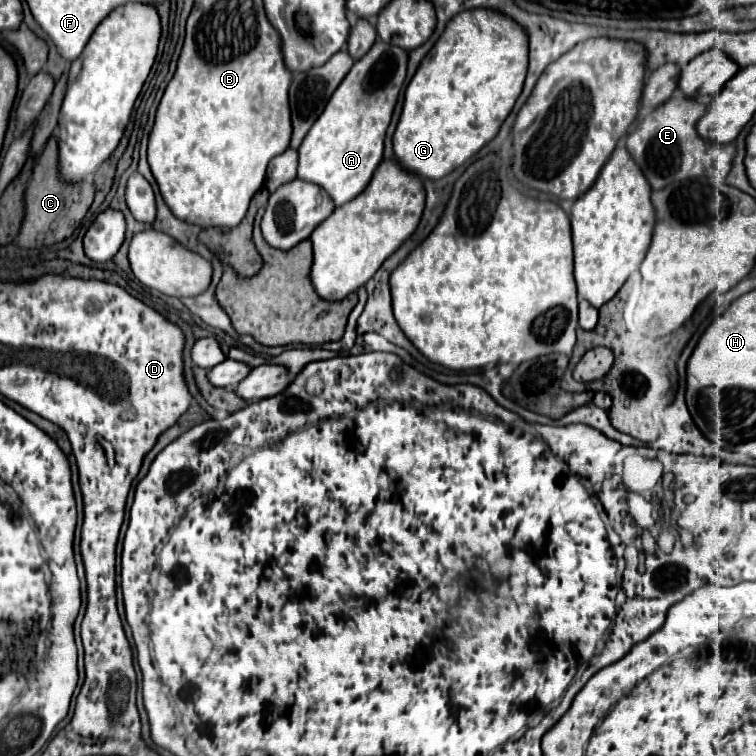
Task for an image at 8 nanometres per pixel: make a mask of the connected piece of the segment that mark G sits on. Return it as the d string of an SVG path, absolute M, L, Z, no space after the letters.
M472 9L456 15L446 25L438 43L422 59L416 75L406 87L404 109L392 139L396 163L408 173L430 181L438 181L464 165L472 155L476 155L488 141L498 135L500 125L512 111L518 95L522 93L526 67L526 33L522 33L522 29L512 19L506 19L496 11L488 13L482 9Z

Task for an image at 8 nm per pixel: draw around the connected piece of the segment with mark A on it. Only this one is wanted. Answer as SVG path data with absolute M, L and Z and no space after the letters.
M376 41L374 47L354 63L346 79L330 97L320 119L308 131L298 149L298 179L322 187L334 207L340 207L360 195L382 161L384 135L406 77L408 53Z

